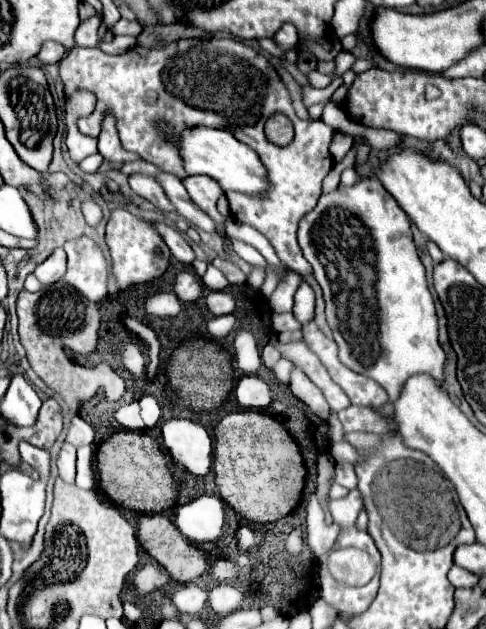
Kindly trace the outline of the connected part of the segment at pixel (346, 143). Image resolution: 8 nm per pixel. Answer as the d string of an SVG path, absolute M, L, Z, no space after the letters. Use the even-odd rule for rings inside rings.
M334 134L332 144L330 144L330 152L332 152L332 156L334 156L336 162L340 162L340 160L348 154L348 150L352 148L352 142L354 142L352 136L346 136L346 134Z

